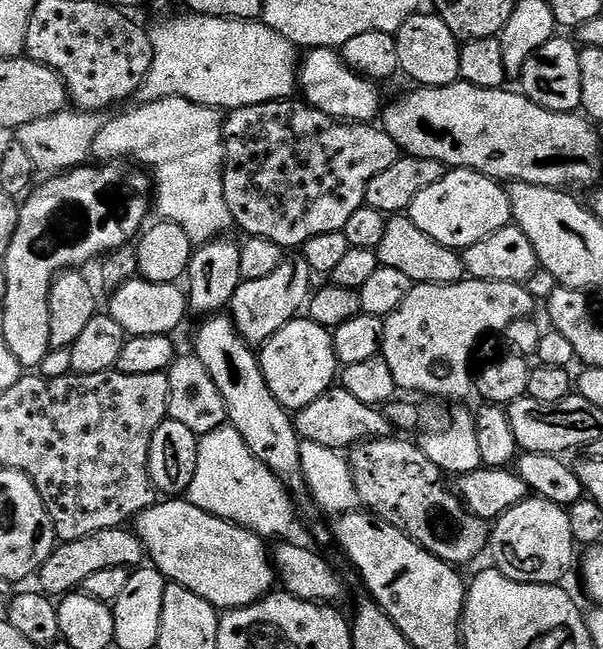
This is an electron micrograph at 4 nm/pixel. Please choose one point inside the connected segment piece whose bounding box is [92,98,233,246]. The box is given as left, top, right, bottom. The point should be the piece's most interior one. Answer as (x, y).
(182, 143)

